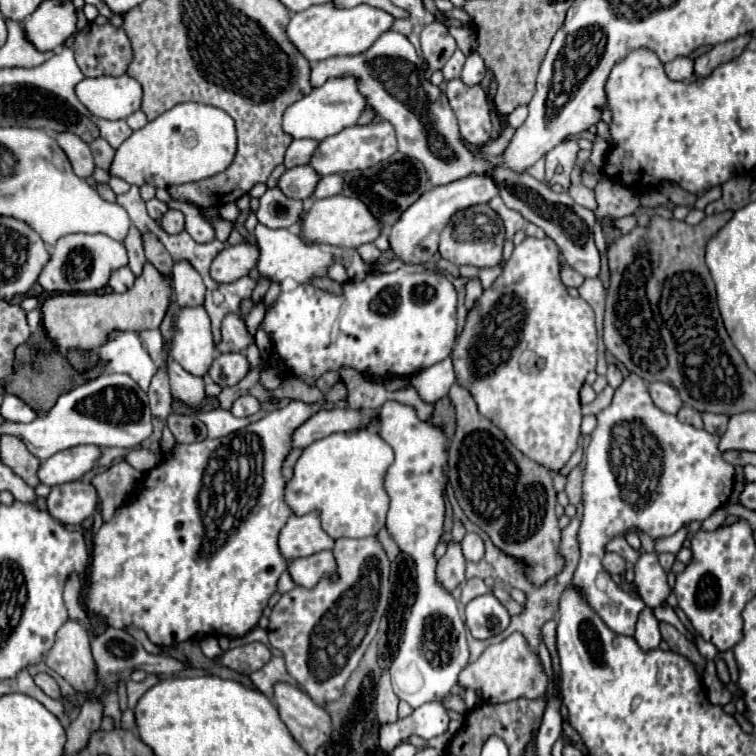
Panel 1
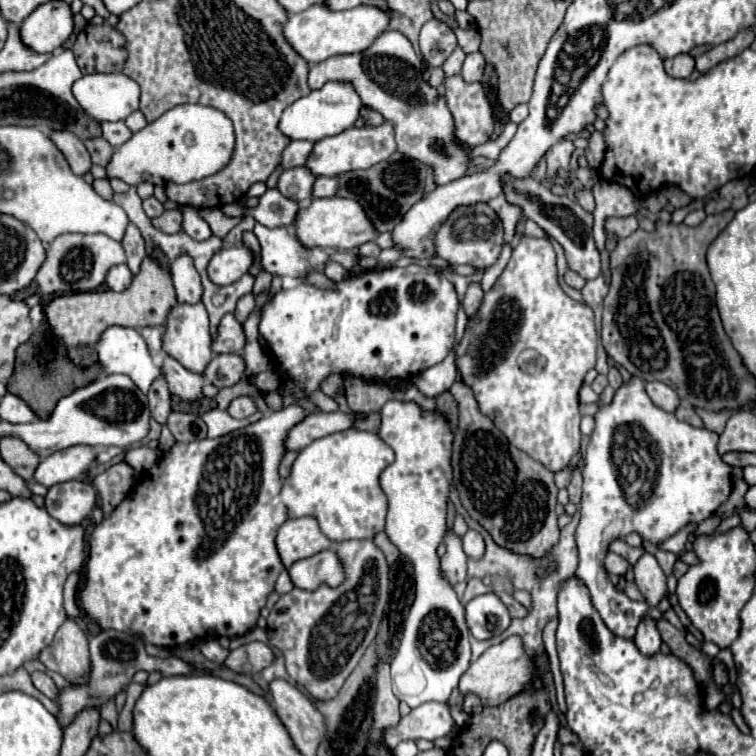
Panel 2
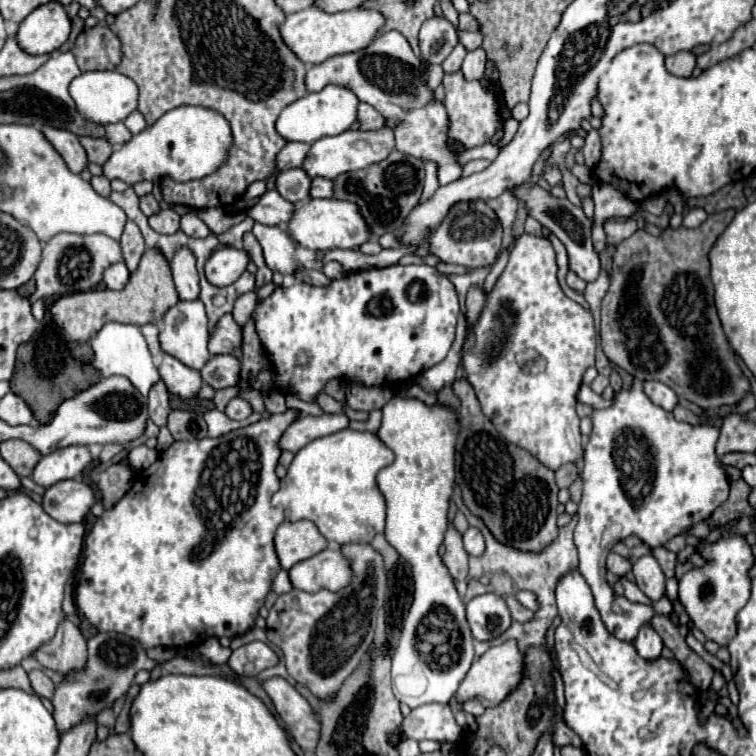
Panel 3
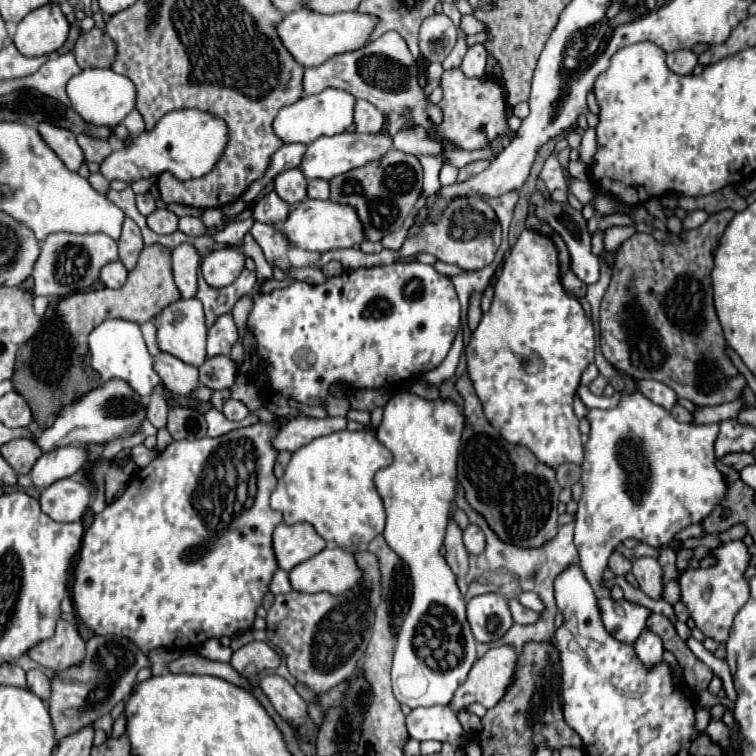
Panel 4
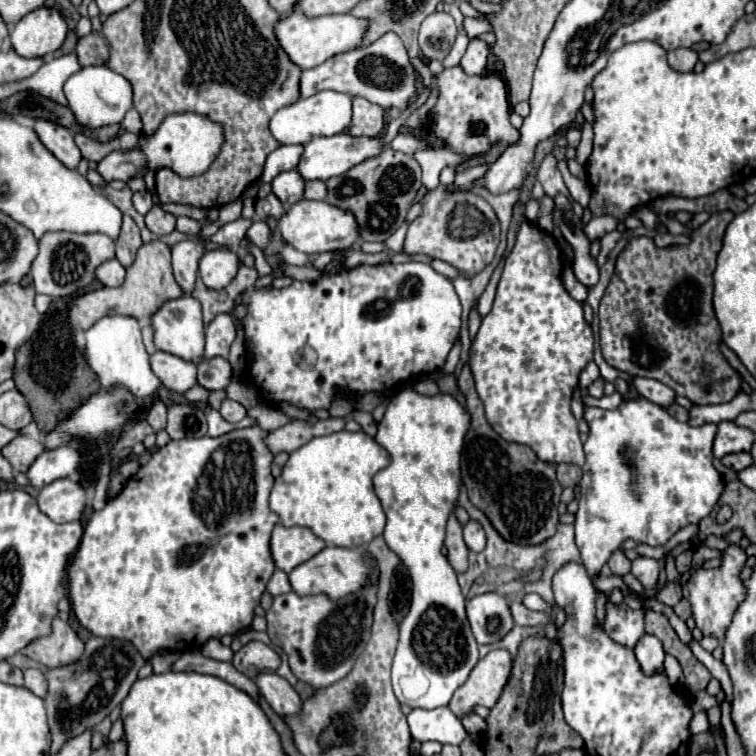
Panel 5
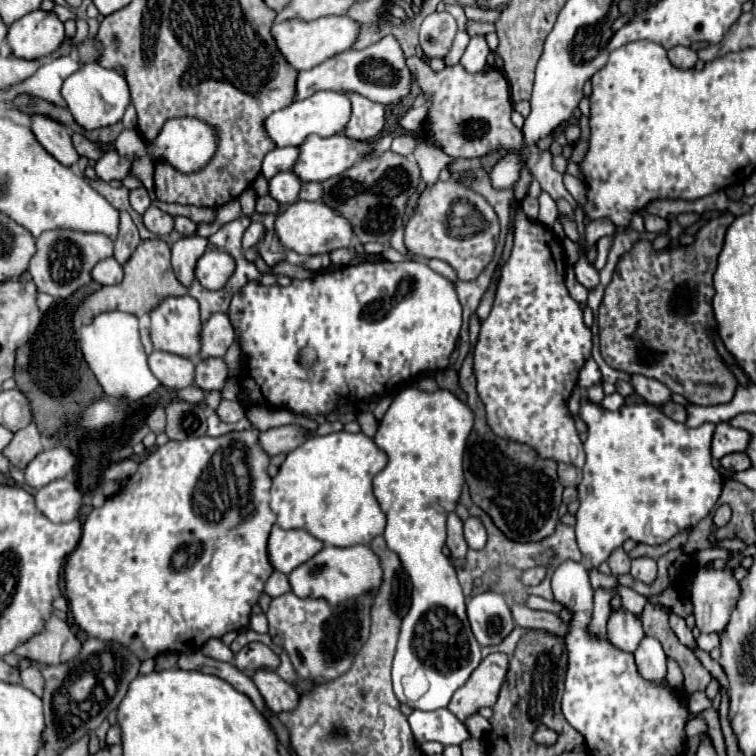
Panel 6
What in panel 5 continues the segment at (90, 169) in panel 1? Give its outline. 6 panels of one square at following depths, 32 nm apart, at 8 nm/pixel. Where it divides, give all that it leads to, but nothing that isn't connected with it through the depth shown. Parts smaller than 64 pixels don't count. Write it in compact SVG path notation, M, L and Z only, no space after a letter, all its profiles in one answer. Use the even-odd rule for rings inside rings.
M48 120L36 122L36 134L40 136L42 144L70 170L78 168L78 162L82 160L82 154L78 146L74 144L74 132L68 128L60 128L58 124L52 124Z

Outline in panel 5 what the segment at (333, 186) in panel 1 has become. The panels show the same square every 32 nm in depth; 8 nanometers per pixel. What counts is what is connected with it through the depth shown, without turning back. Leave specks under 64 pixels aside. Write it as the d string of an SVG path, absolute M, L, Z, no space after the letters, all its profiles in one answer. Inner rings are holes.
M310 180L310 182L306 182L304 198L308 198L308 200L324 200L326 194L328 194L326 182L322 182L322 180Z

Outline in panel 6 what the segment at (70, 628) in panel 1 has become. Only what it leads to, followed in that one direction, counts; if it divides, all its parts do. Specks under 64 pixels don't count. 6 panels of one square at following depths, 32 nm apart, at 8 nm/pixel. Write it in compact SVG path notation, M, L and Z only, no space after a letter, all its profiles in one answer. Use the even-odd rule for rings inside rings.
M52 616L46 624L46 632L34 636L32 640L28 640L28 644L16 648L16 654L52 666L76 658L80 654L80 648L82 642L76 638L70 626L58 616Z

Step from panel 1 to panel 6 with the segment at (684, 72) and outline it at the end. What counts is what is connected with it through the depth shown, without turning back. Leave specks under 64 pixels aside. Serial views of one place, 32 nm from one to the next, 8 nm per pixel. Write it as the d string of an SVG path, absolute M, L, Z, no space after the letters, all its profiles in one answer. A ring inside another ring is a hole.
M676 46L672 50L668 50L668 58L670 62L676 66L676 68L682 68L682 70L688 70L688 68L694 68L698 56L692 48L686 48L686 46Z

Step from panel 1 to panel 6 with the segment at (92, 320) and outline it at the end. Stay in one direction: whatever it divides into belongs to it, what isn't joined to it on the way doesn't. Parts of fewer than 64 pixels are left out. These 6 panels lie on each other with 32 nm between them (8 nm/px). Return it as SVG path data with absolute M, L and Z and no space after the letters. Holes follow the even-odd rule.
M144 240L132 254L132 260L128 262L128 266L124 266L122 284L102 286L94 294L86 296L86 300L82 300L82 304L74 312L74 316L78 316L84 326L90 324L98 314L110 312L110 310L144 316L144 314L150 314L164 298L184 296L184 294L186 294L186 288L176 280L172 266L170 266L170 246L164 240Z

